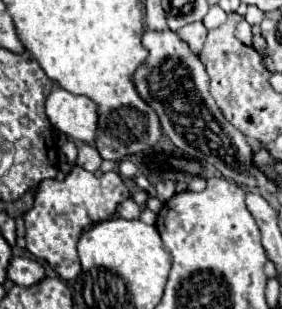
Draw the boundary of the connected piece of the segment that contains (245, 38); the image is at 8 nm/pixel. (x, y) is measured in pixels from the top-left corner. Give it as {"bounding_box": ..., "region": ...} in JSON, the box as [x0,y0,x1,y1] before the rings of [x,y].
{"bounding_box":[234,20,252,44],"region":[[[246,20],[238,22],[234,34],[236,34],[236,38],[238,38],[240,42],[244,42],[244,44],[252,44],[252,30],[250,30],[250,24],[248,24]]]}

